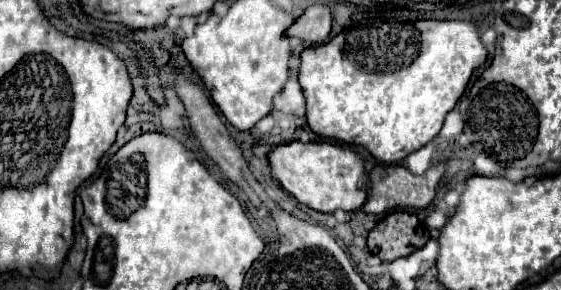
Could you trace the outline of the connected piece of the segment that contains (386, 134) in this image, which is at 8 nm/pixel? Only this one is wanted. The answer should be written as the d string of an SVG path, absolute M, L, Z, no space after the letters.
M420 20L408 24L364 24L352 26L346 34L302 52L300 86L306 96L308 126L322 138L334 138L344 144L364 146L378 162L396 164L410 152L428 144L442 128L444 116L464 94L476 68L488 58L480 40L478 26L466 20Z

